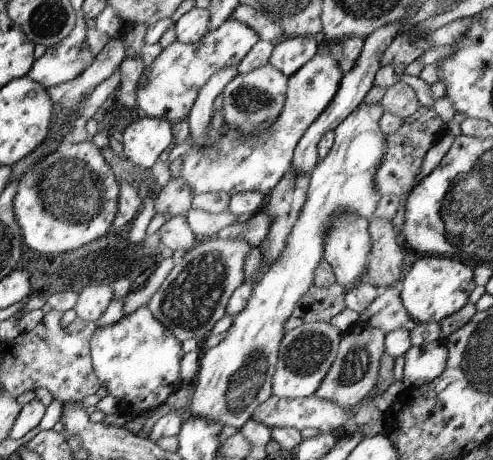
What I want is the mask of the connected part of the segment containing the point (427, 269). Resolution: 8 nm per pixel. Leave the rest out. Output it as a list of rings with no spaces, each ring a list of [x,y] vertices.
[[[424,255],[423,258],[415,260],[404,270],[403,278],[397,286],[404,310],[419,324],[437,323],[441,318],[457,312],[468,302],[468,297],[475,288],[469,266],[436,255]]]

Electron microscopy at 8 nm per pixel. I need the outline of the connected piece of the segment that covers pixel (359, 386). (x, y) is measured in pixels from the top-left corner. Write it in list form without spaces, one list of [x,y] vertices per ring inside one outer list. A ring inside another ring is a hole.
[[[356,323],[342,334],[331,367],[321,380],[313,396],[328,401],[341,409],[359,402],[377,383],[380,357],[384,354],[385,333],[367,324]]]

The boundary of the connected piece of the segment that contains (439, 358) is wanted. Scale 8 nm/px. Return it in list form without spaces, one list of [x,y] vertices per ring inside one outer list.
[[[433,341],[422,346],[410,347],[404,353],[403,378],[405,388],[417,388],[434,380],[445,367],[444,342]]]

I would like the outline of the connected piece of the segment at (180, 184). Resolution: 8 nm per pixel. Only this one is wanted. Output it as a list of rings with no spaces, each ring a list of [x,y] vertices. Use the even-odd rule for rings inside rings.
[[[169,179],[154,196],[153,210],[155,214],[165,214],[169,217],[184,215],[190,209],[192,197],[182,179]]]

